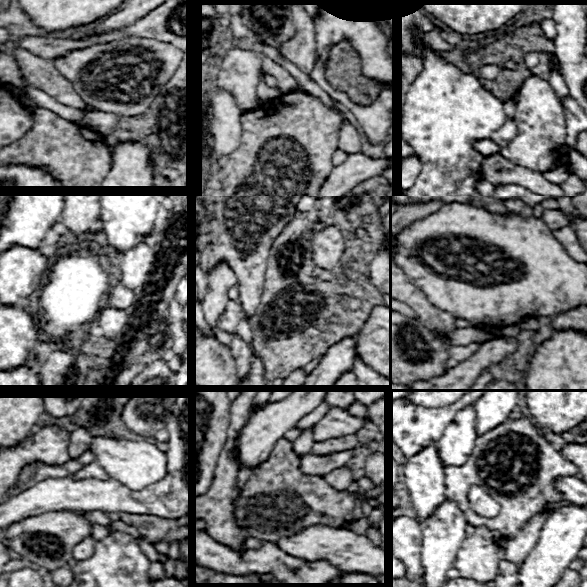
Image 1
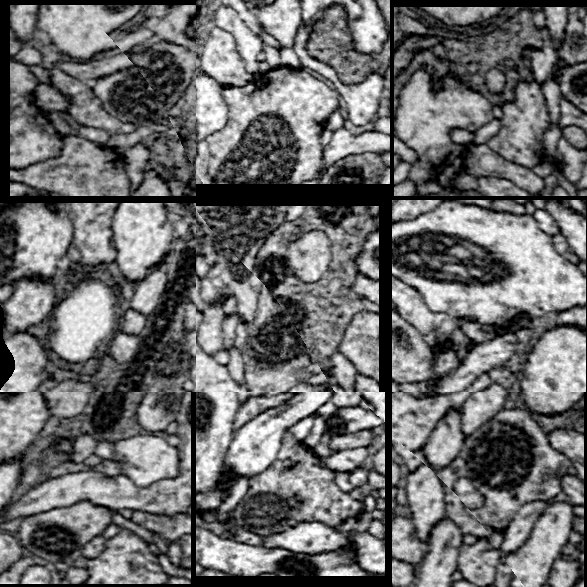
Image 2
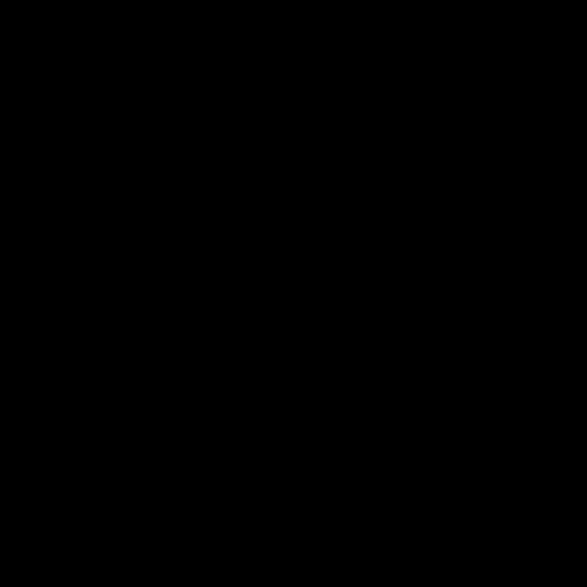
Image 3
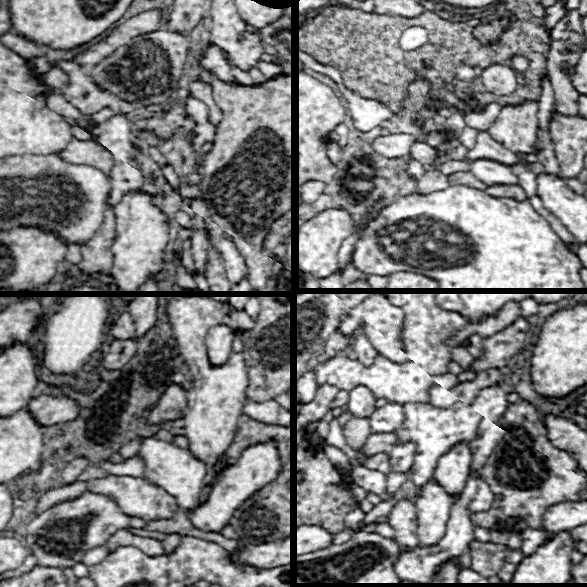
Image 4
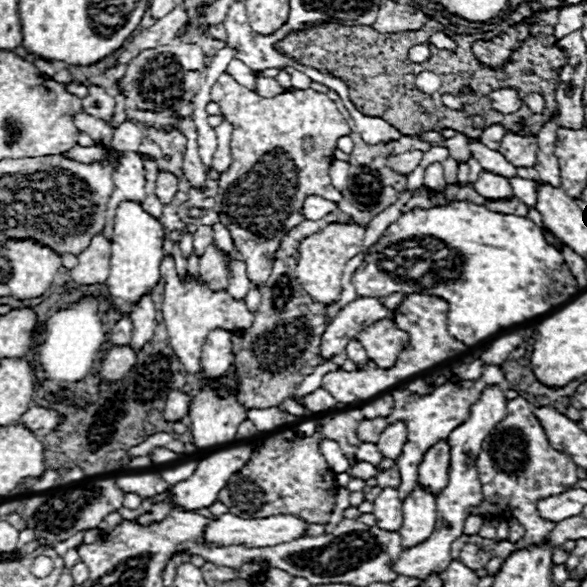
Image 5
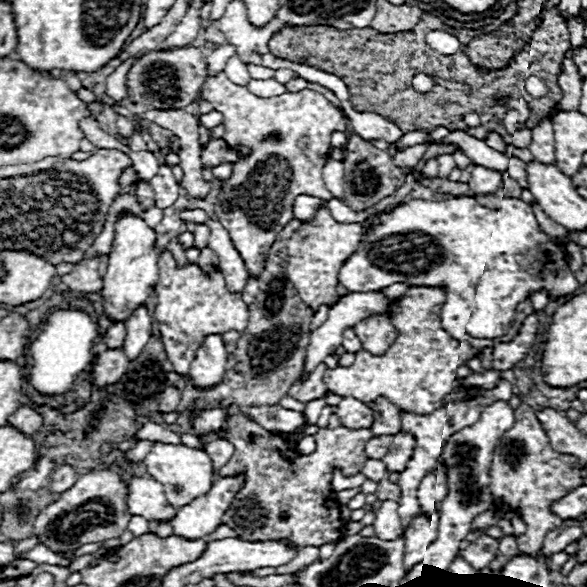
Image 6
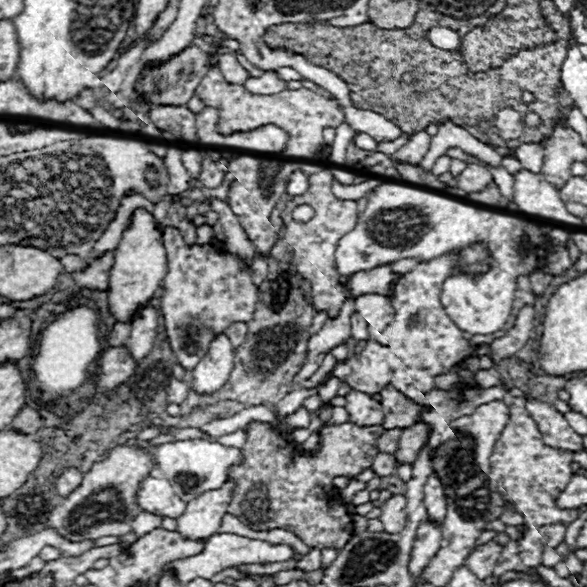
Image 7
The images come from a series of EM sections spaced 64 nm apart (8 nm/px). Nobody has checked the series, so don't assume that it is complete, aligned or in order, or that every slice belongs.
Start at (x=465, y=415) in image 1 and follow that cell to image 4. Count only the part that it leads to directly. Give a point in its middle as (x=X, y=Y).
(x=453, y=470)

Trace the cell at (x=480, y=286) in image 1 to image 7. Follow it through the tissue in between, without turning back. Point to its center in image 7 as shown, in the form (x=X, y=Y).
(x=417, y=217)

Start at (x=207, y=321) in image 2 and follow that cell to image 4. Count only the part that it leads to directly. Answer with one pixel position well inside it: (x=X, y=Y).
(x=219, y=340)

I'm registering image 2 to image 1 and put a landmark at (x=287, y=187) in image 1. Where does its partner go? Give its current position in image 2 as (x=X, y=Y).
(x=274, y=164)

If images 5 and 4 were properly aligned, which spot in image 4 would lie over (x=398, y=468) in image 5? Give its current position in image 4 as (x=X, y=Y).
(x=412, y=478)

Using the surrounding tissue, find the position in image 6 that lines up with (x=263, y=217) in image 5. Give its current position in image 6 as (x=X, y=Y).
(x=258, y=217)

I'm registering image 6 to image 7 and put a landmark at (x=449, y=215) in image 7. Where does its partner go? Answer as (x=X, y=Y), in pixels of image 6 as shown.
(x=450, y=241)

